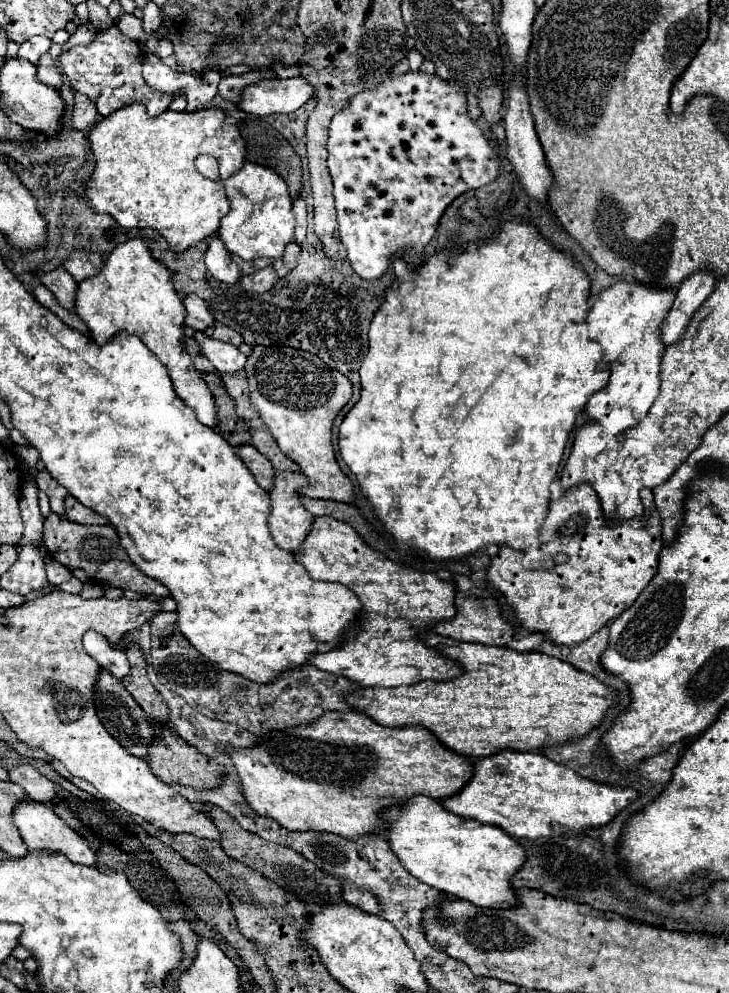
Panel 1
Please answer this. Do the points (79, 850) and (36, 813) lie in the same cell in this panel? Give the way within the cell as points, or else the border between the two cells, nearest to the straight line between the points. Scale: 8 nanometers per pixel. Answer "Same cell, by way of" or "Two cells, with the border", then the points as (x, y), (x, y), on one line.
Same cell, by way of (56, 838)

